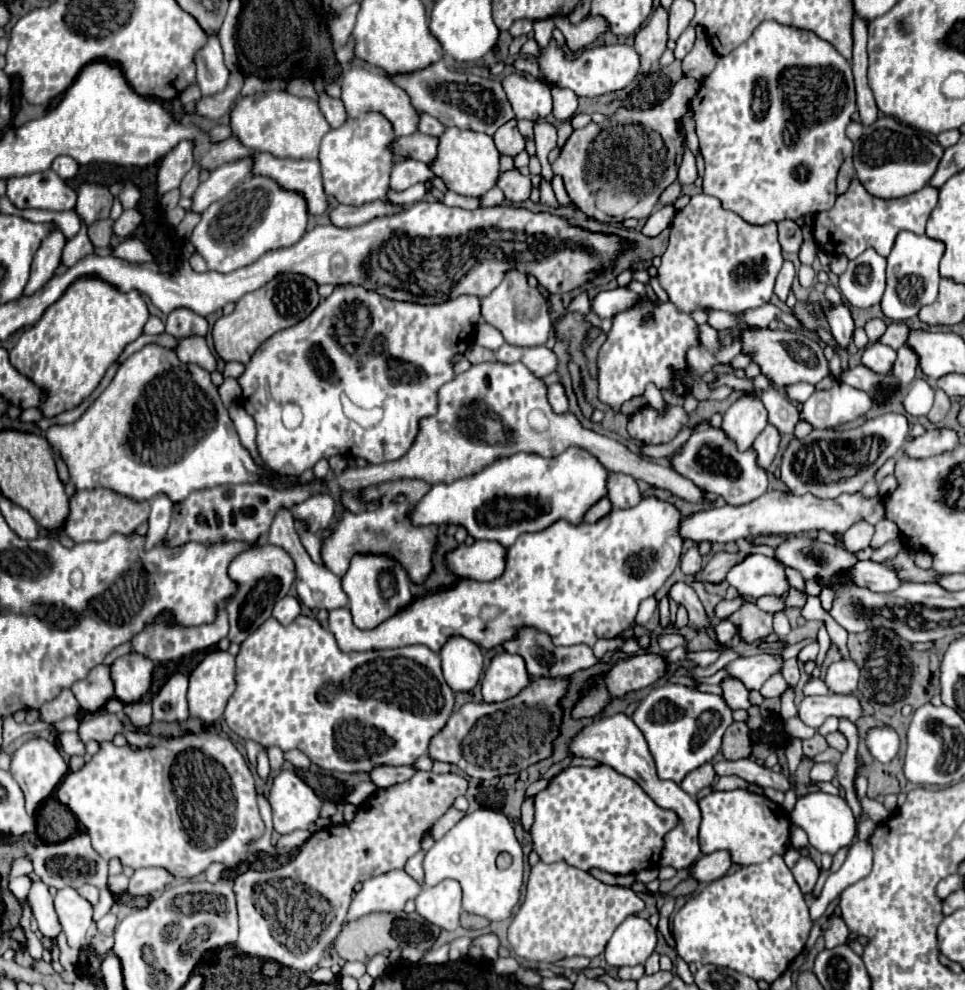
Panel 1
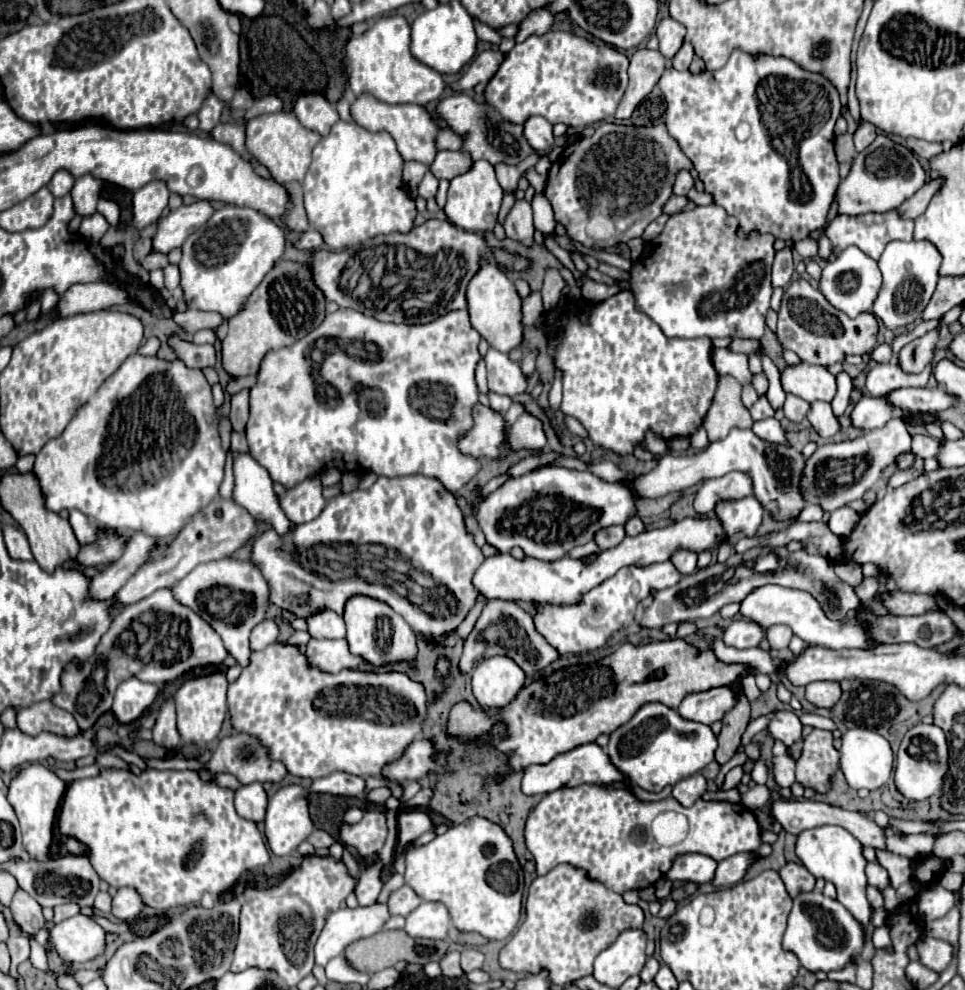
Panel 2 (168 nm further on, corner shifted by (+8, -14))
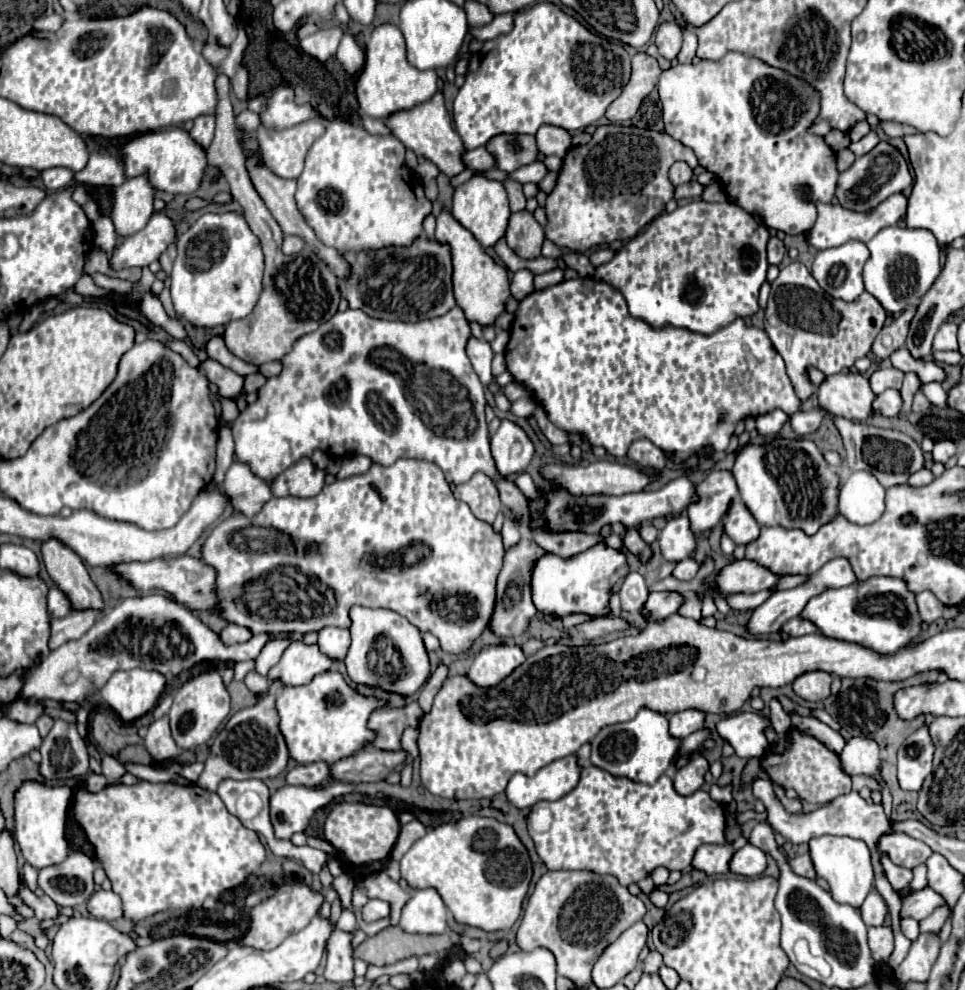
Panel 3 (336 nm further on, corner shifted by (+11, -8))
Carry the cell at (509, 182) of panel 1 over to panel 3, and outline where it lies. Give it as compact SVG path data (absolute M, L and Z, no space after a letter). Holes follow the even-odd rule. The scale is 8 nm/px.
M524 209L524 211L510 215L508 229L506 229L506 241L508 241L508 247L514 249L518 257L536 259L540 257L544 229L534 219L534 215Z

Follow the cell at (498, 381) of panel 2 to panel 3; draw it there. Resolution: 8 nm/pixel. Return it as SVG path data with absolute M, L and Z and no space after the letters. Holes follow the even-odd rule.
M472 337L470 345L468 345L468 357L470 357L470 361L474 365L474 371L478 373L478 377L480 377L480 381L482 381L484 387L488 387L490 383L496 381L496 377L492 373L494 351L492 351L492 347L490 347L488 341Z

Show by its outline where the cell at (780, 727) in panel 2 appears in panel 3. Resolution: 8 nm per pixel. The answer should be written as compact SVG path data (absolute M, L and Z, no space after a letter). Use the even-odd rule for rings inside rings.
M750 711L750 713L736 713L722 719L716 725L716 733L722 735L736 751L738 757L760 757L768 751L766 729L772 727L770 717Z

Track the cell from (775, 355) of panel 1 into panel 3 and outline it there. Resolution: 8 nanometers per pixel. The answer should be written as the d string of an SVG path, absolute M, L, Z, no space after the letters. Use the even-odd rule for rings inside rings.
M860 373L826 375L818 385L818 393L820 405L832 415L844 415L846 419L862 421L872 413L870 403L874 393L868 385L868 379Z

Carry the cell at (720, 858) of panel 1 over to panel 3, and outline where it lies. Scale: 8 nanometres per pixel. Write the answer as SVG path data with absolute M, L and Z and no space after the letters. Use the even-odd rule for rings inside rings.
M746 843L730 859L730 871L744 877L756 877L764 869L766 869L766 853L760 847L754 847L752 843Z

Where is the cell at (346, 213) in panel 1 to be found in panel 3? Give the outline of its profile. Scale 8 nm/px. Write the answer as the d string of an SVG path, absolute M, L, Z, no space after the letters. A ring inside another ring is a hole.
M288 235L288 237L284 237L284 245L282 245L282 251L284 251L286 255L292 255L292 253L298 253L300 249L304 249L304 245L306 245L306 241L304 241L302 237L294 237L294 235Z

